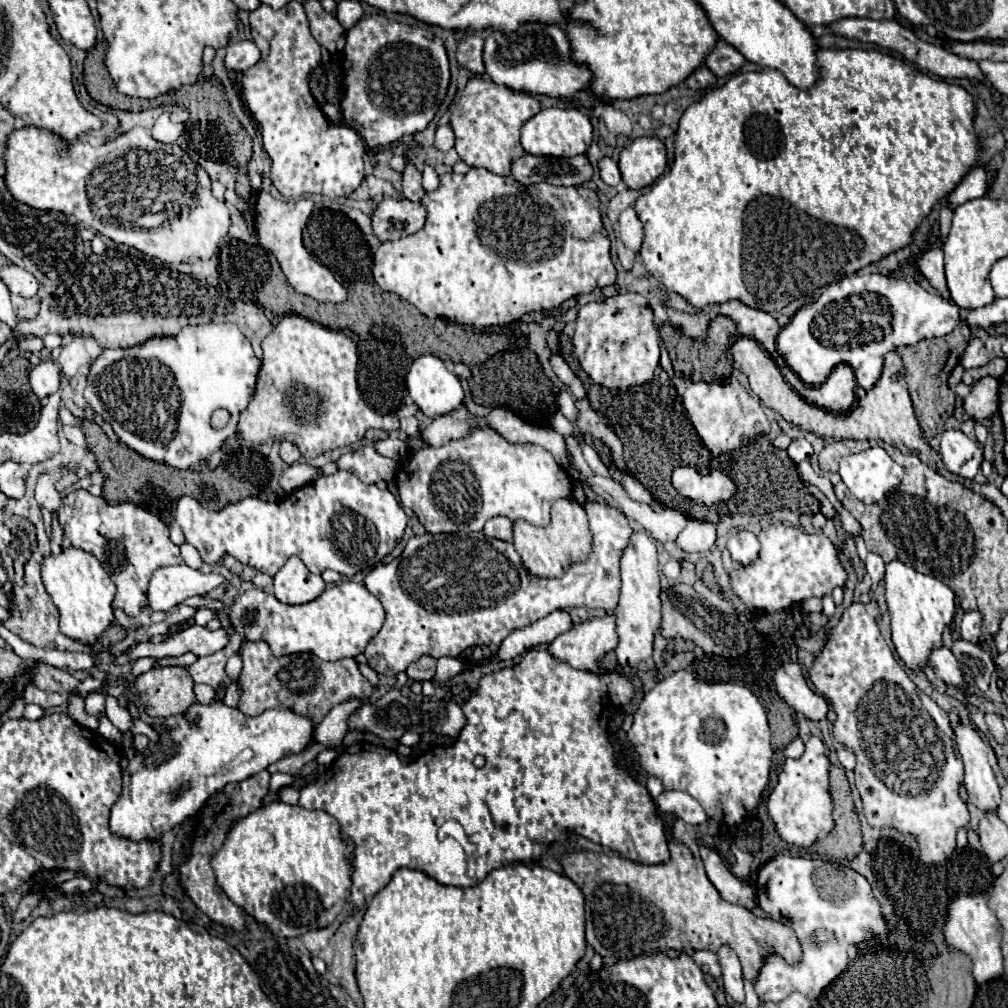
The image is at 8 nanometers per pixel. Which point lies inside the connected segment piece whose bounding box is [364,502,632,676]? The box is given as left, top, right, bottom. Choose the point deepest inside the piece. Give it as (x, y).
(447, 592)

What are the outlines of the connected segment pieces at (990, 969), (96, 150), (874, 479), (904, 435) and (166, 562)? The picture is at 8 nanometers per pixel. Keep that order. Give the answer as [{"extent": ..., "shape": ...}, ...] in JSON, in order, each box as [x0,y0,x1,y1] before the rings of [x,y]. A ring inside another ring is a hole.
[{"extent":[944,896,1004,984],"shape":[[[958,896],[948,906],[948,918],[944,926],[944,938],[948,946],[966,952],[972,958],[972,974],[978,984],[996,980],[1004,974],[1002,968],[1002,926],[998,924],[998,918],[988,908],[984,896]]]},{"extent":[2,126,232,264],"shape":[[[24,126],[8,134],[2,158],[6,164],[6,188],[18,202],[38,210],[58,210],[66,216],[74,214],[84,226],[98,230],[114,242],[156,256],[164,264],[180,264],[190,258],[210,260],[218,250],[218,244],[228,236],[232,224],[226,204],[212,196],[212,182],[206,170],[180,146],[162,144],[144,128],[132,128],[102,146],[90,146],[80,140],[68,144],[48,130]]]},{"extent":[838,446,904,504],"shape":[[[874,446],[842,458],[838,474],[858,500],[874,504],[900,484],[904,470],[880,446]]]},{"extent":[732,338,956,480],"shape":[[[738,338],[734,342],[734,346],[732,346],[732,356],[734,356],[734,362],[740,366],[740,370],[748,376],[748,382],[750,382],[750,388],[754,390],[754,394],[758,394],[758,398],[768,408],[780,412],[786,422],[792,422],[794,426],[798,426],[798,428],[802,428],[802,430],[806,430],[806,432],[810,432],[814,436],[820,436],[820,438],[834,438],[834,440],[882,440],[882,442],[888,442],[888,444],[896,446],[904,454],[918,456],[924,464],[934,468],[944,478],[956,480],[956,476],[952,476],[944,468],[944,462],[938,456],[938,452],[932,450],[928,446],[928,442],[924,440],[924,436],[922,436],[922,430],[920,430],[918,420],[914,416],[912,400],[910,400],[910,394],[908,394],[908,384],[906,382],[898,382],[898,374],[904,368],[898,352],[890,352],[886,356],[882,378],[878,380],[878,384],[872,390],[866,392],[864,398],[858,400],[858,406],[852,408],[848,414],[832,414],[832,412],[826,412],[824,408],[808,404],[782,378],[780,370],[776,368],[776,364],[770,358],[770,354],[766,350],[762,350],[752,338]]]},{"extent":[58,490,182,616],"shape":[[[74,490],[62,498],[58,522],[68,542],[74,548],[96,556],[102,568],[110,574],[118,588],[114,608],[122,608],[128,616],[138,616],[146,606],[146,588],[154,570],[182,564],[180,548],[170,540],[166,524],[132,502],[108,504],[104,498],[92,496],[88,490]]]}]

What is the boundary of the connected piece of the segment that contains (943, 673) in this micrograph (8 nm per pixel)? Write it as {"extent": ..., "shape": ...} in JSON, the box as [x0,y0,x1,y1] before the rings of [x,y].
{"extent":[930,646,964,688],"shape":[[[940,646],[936,650],[932,650],[930,654],[930,666],[934,668],[934,674],[946,682],[946,686],[954,686],[954,688],[962,688],[964,678],[962,672],[958,668],[958,662],[952,654],[952,650],[948,650],[946,646]]]}

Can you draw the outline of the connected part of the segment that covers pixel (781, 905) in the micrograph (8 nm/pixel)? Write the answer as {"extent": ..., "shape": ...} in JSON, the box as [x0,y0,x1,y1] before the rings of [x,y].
{"extent":[754,854,888,1002],"shape":[[[778,854],[758,872],[758,904],[770,918],[792,926],[802,944],[802,962],[796,966],[788,966],[782,956],[766,958],[754,984],[760,1000],[782,1002],[792,992],[800,992],[810,1000],[818,998],[846,968],[848,944],[858,944],[876,934],[888,934],[886,920],[866,878],[836,862]]]}

